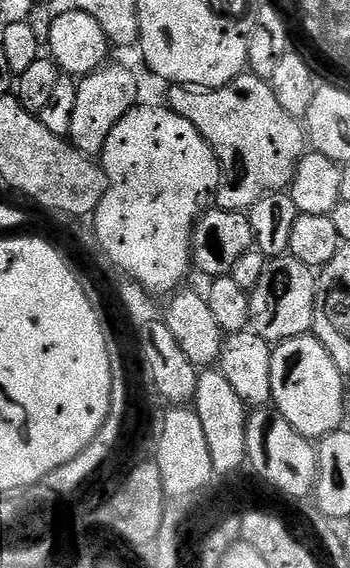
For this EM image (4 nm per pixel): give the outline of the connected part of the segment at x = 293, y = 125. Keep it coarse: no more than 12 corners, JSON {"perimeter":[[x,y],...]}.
{"perimeter":[[269,81],[174,84],[168,107],[217,156],[218,209],[292,185],[307,151]]}

